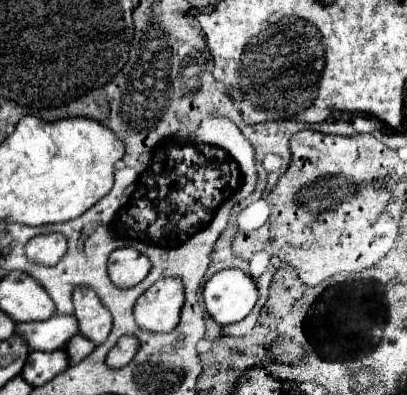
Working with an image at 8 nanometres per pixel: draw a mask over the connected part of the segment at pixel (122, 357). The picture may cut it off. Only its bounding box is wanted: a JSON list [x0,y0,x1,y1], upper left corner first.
[106,336,138,370]

